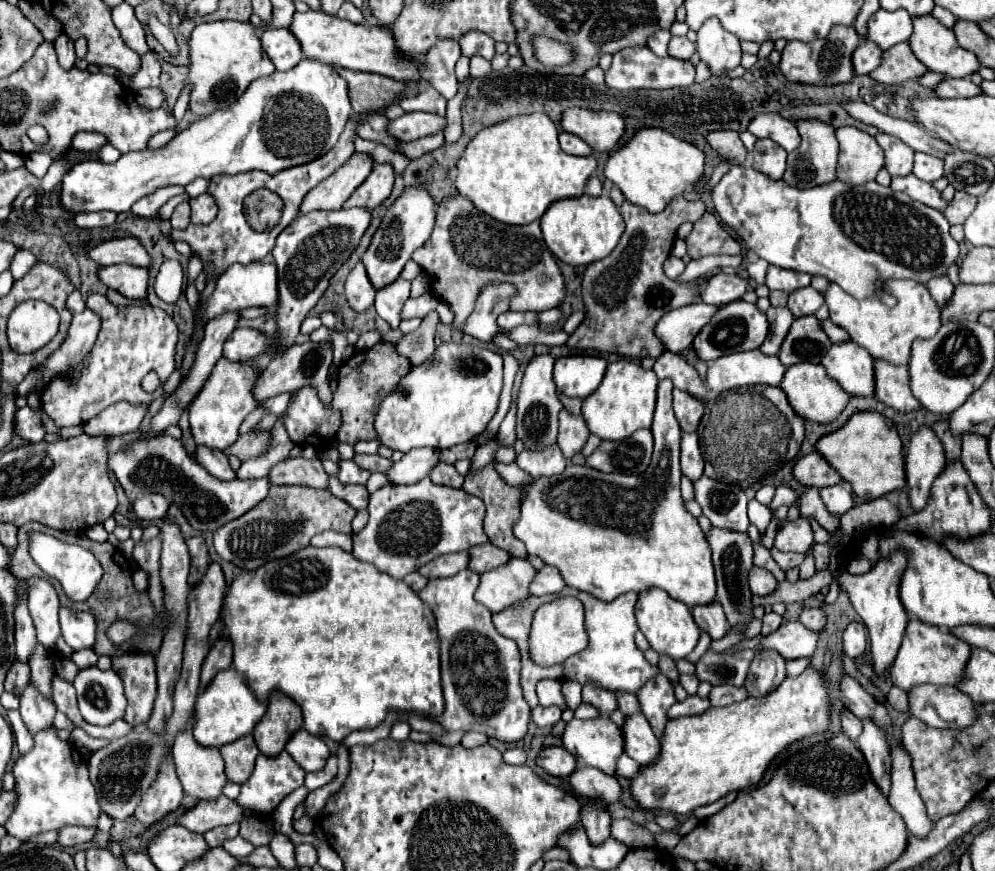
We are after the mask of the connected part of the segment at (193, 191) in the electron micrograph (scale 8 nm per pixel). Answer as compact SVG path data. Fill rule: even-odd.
M195 179L195 181L191 181L187 187L185 187L185 193L189 195L189 197L197 197L197 195L201 195L201 193L205 193L207 191L207 179Z

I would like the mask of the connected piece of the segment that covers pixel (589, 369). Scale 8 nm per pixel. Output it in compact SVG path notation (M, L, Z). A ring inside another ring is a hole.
M567 355L559 357L555 363L555 385L557 391L565 393L567 397L585 399L593 393L605 373L607 361L595 355Z

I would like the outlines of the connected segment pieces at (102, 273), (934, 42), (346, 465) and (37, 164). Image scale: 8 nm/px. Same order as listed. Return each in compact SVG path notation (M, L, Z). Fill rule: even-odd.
M109 265L101 267L97 275L103 285L119 291L127 299L145 299L147 295L147 269L133 265Z
M925 15L925 17L913 17L913 35L909 39L909 45L913 49L913 53L917 55L917 59L927 65L929 71L935 73L943 73L947 77L953 79L963 79L973 75L979 69L979 61L973 53L961 49L961 45L957 43L955 35L951 29L943 27L937 19L933 19L933 15Z
M341 461L339 463L339 475L337 475L337 479L343 485L365 485L369 475L371 475L369 471L359 469L353 461Z
M37 151L26 157L25 167L37 177L37 179L42 179L52 163L53 160L47 152Z

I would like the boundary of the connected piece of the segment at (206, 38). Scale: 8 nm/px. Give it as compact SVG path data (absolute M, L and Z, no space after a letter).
M241 21L201 23L191 33L189 49L191 49L191 65L187 83L193 83L189 107L199 117L207 117L217 109L231 105L255 79L267 77L275 71L275 65L269 61L269 57L263 57L263 47L251 23Z

